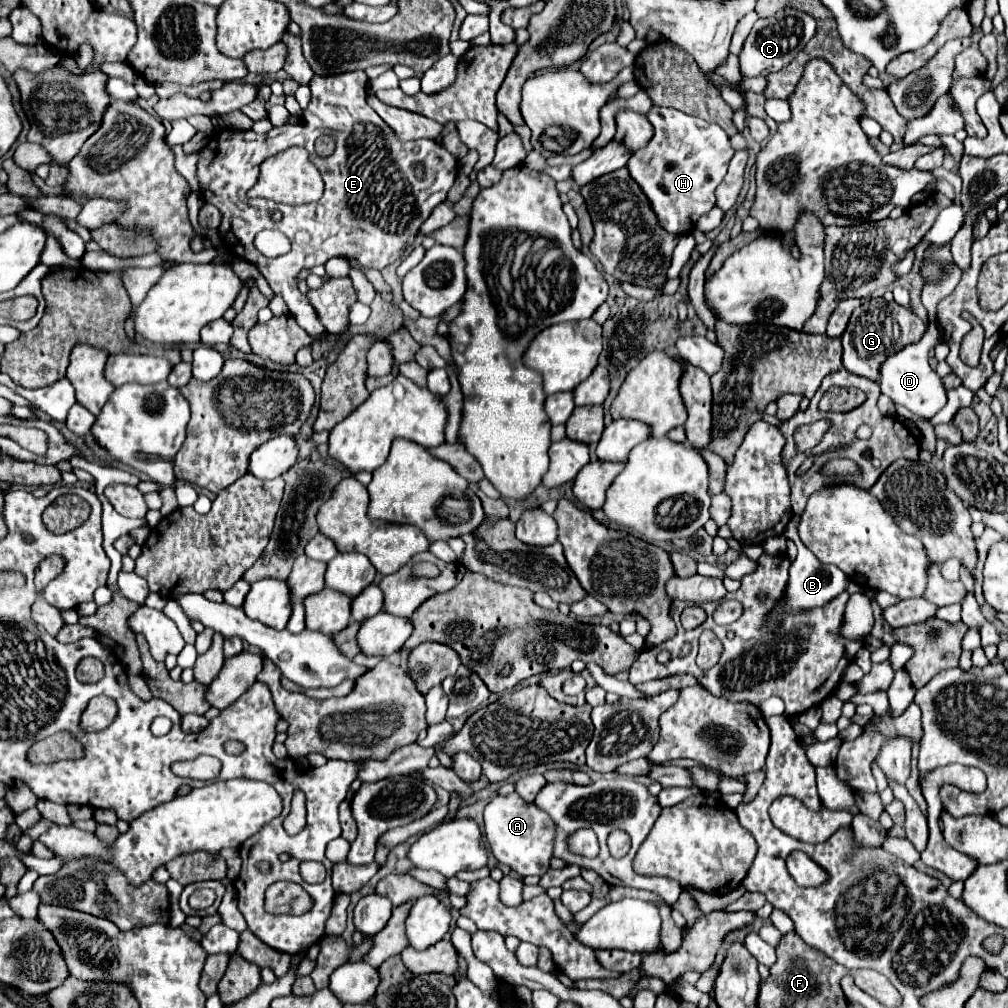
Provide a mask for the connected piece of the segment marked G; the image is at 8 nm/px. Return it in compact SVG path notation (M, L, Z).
M870 299L864 301L850 317L846 331L842 333L842 347L844 347L844 369L872 379L880 383L880 367L882 363L890 357L896 355L902 347L918 343L926 331L926 325L918 315L914 315L910 309L898 305L898 303L888 303L884 299Z

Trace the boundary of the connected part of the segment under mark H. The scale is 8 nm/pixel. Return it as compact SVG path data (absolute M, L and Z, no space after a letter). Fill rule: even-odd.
M652 107L648 119L654 127L654 137L646 147L632 153L628 171L642 191L646 191L662 227L670 233L686 235L696 227L698 217L716 205L714 191L722 183L734 151L722 127L700 117L678 109Z

